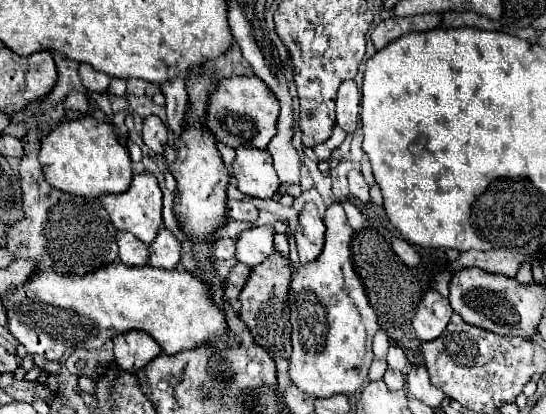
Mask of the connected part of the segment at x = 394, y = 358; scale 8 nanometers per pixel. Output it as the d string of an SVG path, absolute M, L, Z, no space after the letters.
M390 345L390 351L388 351L388 365L390 367L394 367L394 369L398 369L404 377L408 377L408 373L410 373L410 369L412 369L412 365L408 363L408 359L406 359L406 355L404 355L404 351L400 351L396 345Z

